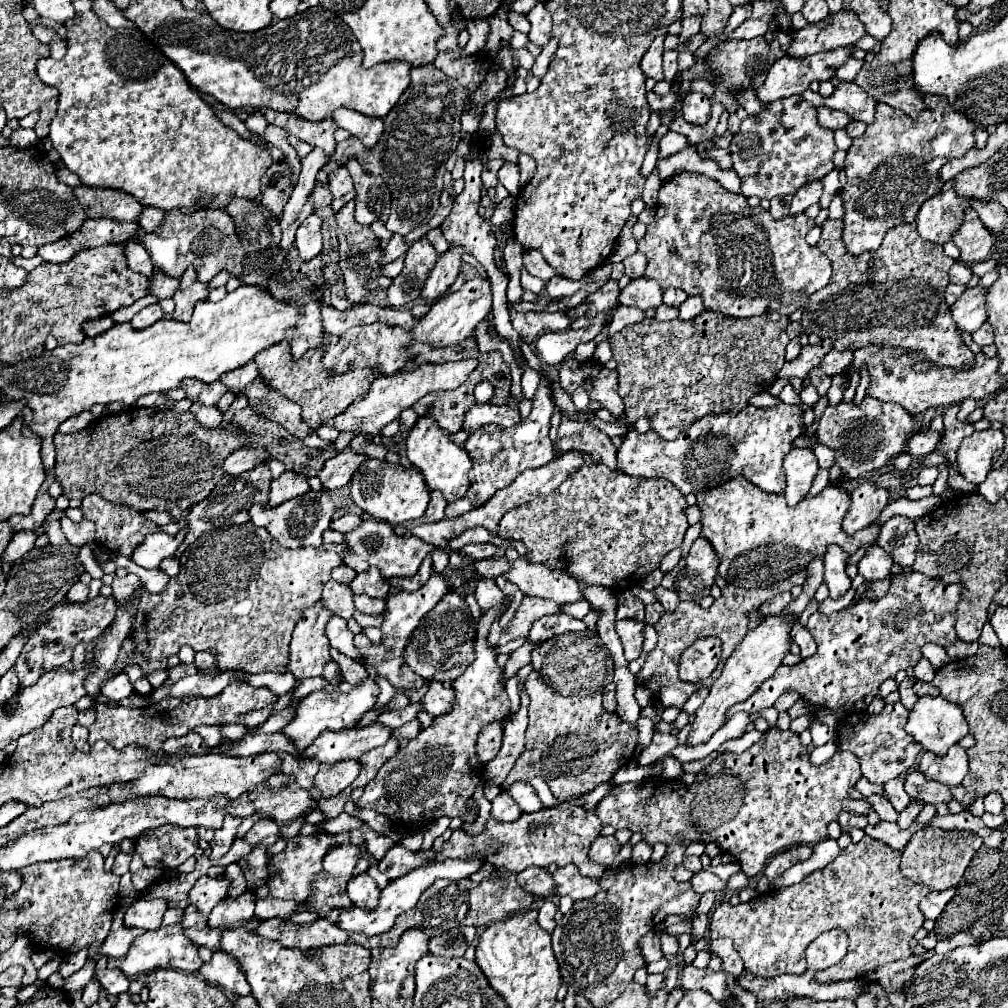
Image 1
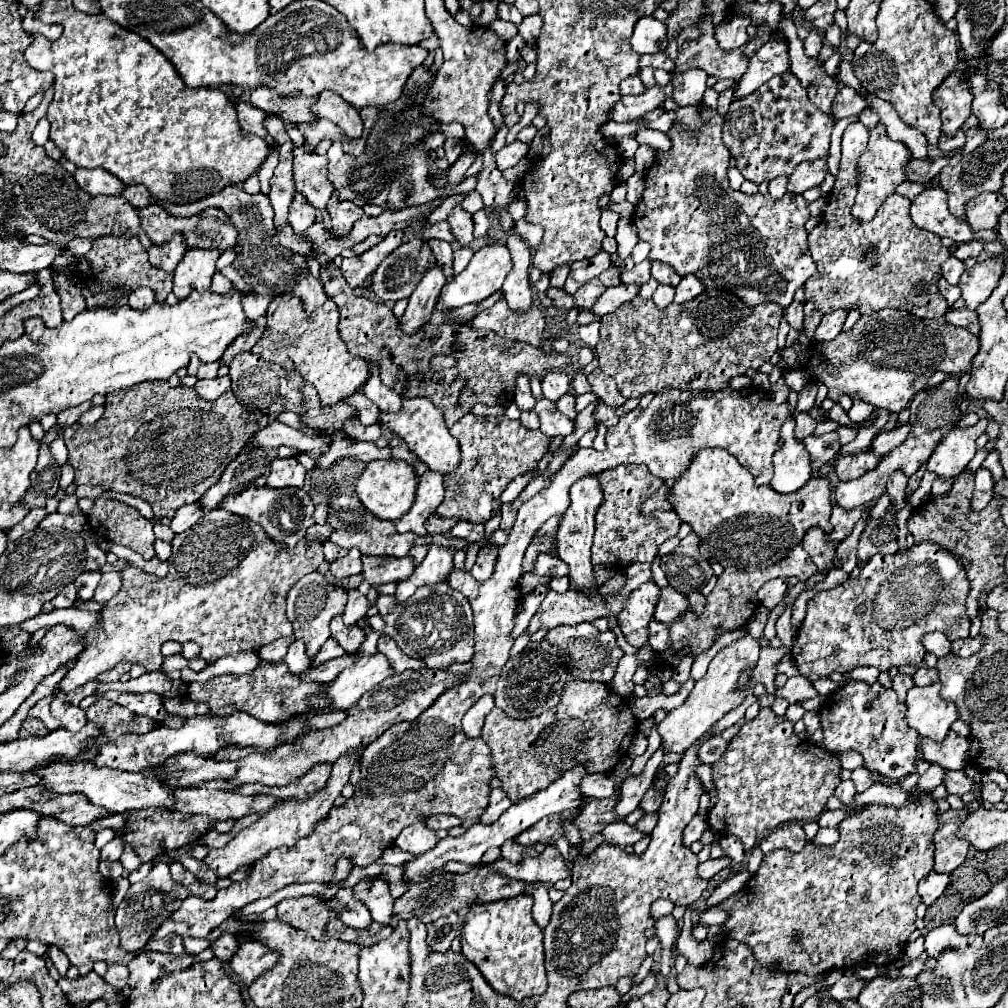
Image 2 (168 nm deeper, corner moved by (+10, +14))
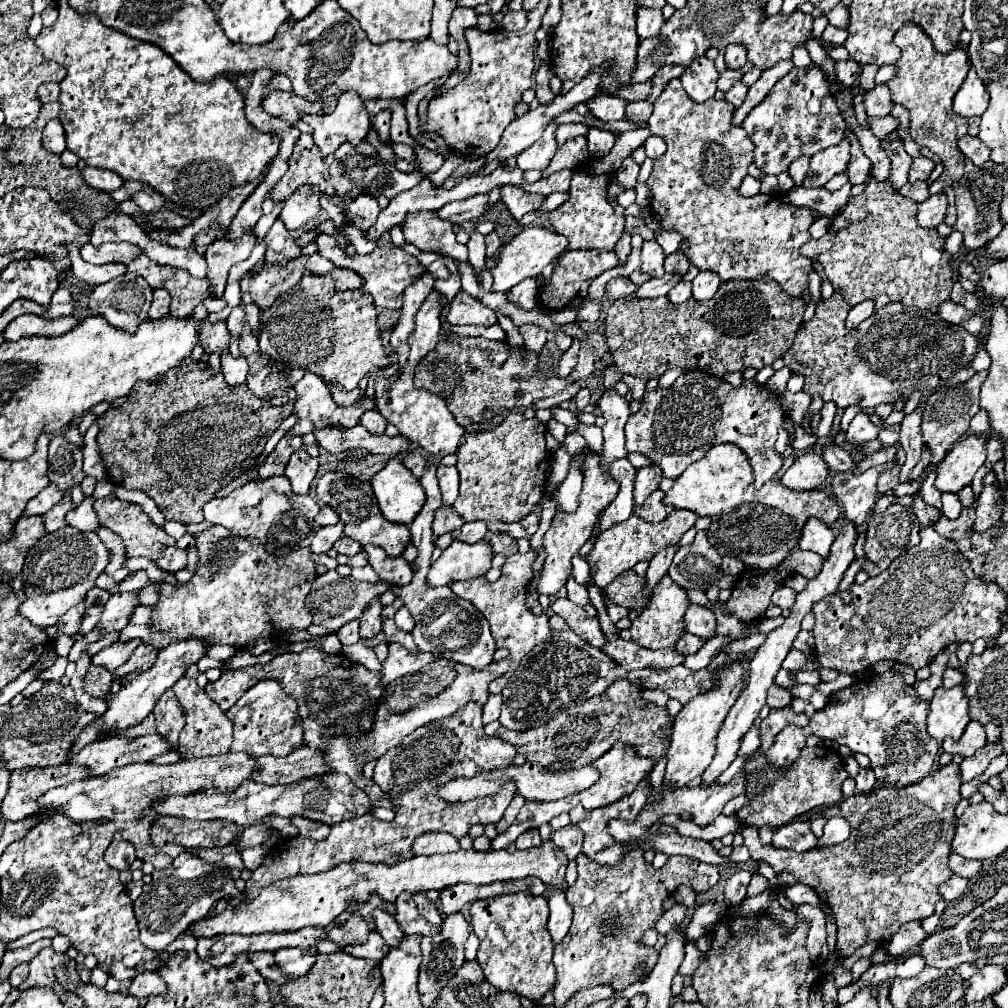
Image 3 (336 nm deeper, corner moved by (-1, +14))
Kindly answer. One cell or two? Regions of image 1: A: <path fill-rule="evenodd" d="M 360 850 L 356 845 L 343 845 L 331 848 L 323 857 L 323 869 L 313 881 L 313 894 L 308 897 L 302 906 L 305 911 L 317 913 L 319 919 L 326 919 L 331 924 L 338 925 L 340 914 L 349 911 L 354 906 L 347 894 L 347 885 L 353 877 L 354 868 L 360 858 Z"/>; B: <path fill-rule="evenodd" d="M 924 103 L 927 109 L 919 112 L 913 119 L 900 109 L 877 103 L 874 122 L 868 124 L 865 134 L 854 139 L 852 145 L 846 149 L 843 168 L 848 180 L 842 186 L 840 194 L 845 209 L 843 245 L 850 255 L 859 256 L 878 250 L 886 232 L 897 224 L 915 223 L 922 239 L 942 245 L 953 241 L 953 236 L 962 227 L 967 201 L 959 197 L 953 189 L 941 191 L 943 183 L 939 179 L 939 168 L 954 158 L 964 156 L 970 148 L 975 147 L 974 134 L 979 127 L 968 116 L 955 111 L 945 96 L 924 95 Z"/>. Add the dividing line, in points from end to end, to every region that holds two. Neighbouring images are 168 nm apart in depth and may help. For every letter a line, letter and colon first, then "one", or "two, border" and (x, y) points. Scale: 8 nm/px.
A: one
B: two, border (940, 190), (919, 208), (915, 222)

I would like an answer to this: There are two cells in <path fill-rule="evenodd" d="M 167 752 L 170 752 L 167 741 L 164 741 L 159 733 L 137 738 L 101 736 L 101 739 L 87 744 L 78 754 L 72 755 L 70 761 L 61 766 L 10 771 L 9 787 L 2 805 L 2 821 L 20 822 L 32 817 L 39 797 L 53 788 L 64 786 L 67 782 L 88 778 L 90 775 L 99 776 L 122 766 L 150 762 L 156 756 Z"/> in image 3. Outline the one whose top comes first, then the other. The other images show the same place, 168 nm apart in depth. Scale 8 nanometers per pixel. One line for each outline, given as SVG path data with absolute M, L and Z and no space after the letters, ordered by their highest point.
M159 733L142 737L110 736L90 742L78 754L72 755L72 765L89 769L92 776L99 776L135 763L150 762L153 758L170 752L167 741Z
M70 761L57 767L30 768L10 771L9 787L2 805L2 821L20 822L32 817L36 811L36 803L45 792L64 786L67 782L90 777L89 769L83 766L72 765Z

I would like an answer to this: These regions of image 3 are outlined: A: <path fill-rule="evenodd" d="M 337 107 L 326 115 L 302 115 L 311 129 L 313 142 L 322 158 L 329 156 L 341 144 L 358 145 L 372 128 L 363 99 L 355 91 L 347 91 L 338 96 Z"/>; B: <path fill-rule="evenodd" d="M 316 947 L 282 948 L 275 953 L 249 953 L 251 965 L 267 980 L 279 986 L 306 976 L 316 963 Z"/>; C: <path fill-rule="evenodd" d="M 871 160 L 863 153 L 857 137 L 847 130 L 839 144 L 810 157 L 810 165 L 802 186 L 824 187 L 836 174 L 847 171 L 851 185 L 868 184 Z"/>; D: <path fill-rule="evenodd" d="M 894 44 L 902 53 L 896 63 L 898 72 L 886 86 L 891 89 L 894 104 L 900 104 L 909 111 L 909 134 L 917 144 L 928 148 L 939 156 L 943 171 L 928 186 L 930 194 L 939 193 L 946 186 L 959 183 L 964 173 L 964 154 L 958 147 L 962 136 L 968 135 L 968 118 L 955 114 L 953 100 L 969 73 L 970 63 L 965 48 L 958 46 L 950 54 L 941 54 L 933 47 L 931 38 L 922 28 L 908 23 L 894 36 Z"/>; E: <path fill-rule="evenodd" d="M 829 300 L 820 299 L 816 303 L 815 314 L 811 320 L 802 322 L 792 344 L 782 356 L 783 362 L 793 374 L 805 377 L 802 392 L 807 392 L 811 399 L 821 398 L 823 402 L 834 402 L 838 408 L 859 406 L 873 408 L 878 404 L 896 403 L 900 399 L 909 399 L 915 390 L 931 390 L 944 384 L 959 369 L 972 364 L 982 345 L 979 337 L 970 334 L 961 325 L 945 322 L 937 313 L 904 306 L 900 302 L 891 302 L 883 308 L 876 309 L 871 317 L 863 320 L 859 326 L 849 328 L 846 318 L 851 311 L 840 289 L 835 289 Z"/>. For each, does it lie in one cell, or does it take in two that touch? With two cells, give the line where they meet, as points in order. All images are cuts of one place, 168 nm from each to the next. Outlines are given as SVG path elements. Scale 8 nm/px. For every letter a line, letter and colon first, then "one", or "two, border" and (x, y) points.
A: one
B: two, border (274, 953), (273, 957), (278, 967), (285, 974), (296, 976)
C: two, border (845, 137), (849, 140), (850, 144), (850, 158), (846, 170)
D: one
E: one

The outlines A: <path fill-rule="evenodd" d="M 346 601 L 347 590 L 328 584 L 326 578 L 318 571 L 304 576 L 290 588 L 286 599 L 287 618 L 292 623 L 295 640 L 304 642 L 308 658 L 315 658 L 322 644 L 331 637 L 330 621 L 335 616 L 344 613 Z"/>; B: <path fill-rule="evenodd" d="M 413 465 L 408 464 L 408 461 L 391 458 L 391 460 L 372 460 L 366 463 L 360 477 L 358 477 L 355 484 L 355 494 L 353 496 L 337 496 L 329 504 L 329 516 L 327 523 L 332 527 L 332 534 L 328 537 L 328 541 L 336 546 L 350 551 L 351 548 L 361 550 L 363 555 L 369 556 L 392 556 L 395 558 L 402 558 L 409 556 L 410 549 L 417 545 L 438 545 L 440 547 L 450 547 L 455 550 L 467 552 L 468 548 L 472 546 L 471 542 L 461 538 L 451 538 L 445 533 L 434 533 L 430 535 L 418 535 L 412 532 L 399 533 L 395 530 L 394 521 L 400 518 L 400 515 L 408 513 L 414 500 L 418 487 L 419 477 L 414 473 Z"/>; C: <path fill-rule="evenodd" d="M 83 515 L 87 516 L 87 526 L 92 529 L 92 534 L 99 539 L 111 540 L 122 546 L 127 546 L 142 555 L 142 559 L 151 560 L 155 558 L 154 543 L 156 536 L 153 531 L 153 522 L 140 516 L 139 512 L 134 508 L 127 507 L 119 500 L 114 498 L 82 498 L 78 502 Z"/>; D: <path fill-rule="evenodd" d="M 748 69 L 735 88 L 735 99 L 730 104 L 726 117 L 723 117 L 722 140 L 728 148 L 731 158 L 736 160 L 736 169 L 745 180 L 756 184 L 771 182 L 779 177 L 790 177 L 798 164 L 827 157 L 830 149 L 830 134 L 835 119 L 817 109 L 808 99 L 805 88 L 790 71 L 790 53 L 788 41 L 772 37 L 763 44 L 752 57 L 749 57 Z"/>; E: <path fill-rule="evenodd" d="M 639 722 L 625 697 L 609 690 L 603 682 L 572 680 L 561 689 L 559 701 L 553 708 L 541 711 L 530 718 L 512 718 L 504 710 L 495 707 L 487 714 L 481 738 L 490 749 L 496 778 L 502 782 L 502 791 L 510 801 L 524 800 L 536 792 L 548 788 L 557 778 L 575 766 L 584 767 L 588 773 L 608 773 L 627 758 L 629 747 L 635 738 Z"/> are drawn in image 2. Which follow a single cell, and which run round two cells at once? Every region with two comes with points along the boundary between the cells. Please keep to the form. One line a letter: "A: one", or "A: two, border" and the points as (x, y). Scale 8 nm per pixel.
A: one
B: two, border (355, 492), (359, 501), (371, 513), (381, 519), (393, 521)
C: one
D: two, border (789, 71), (771, 77), (749, 94), (735, 99)
E: one

